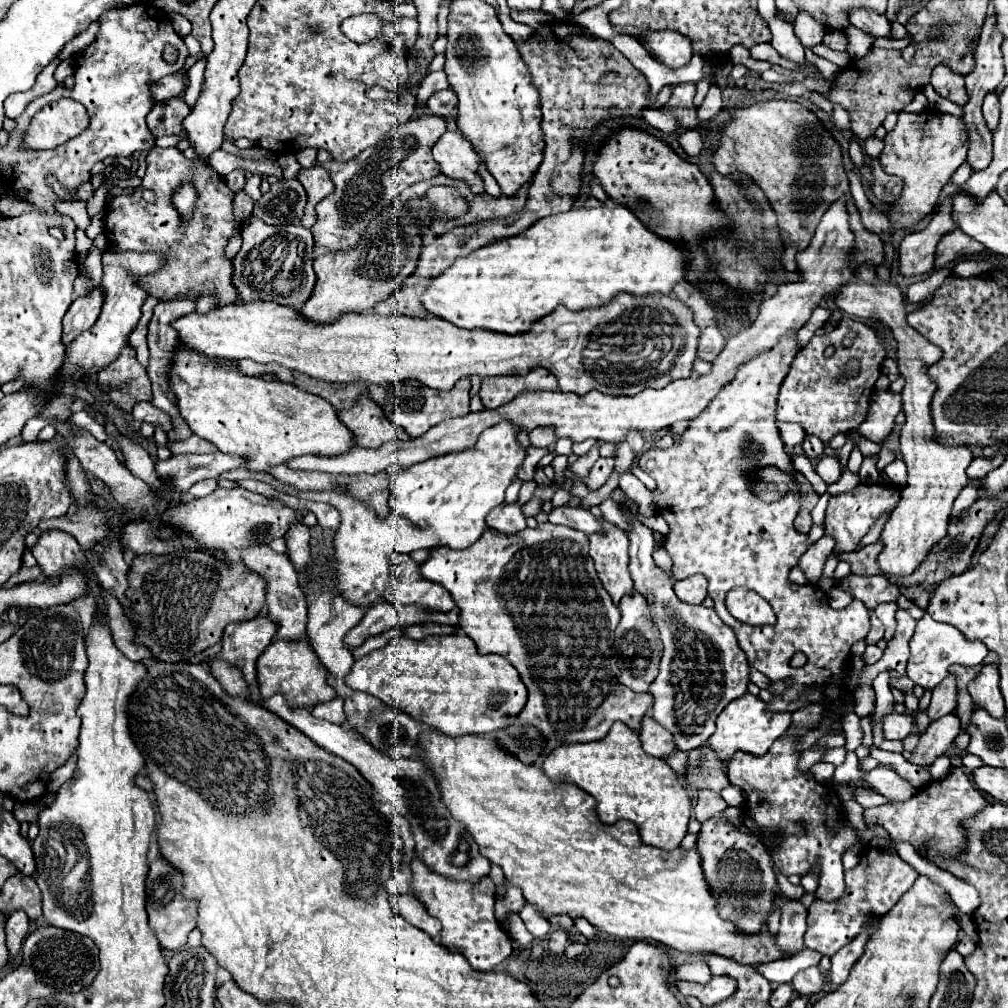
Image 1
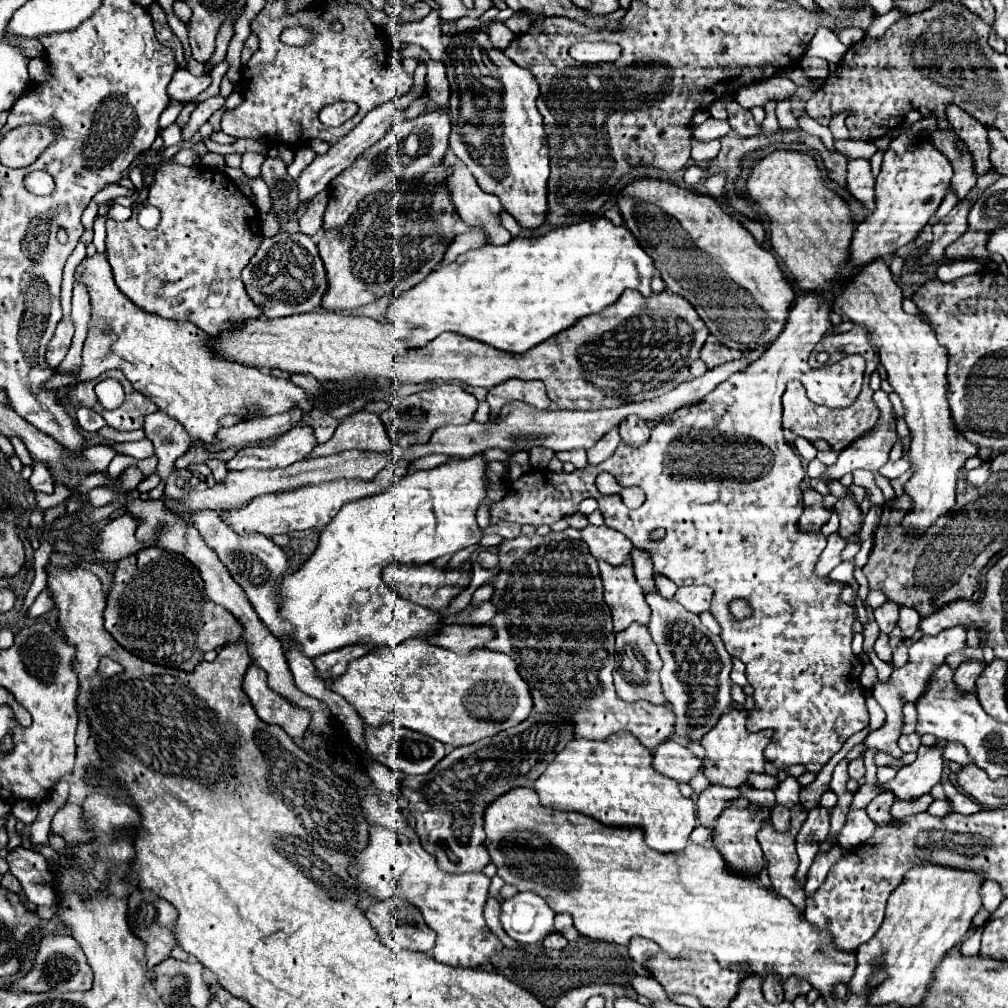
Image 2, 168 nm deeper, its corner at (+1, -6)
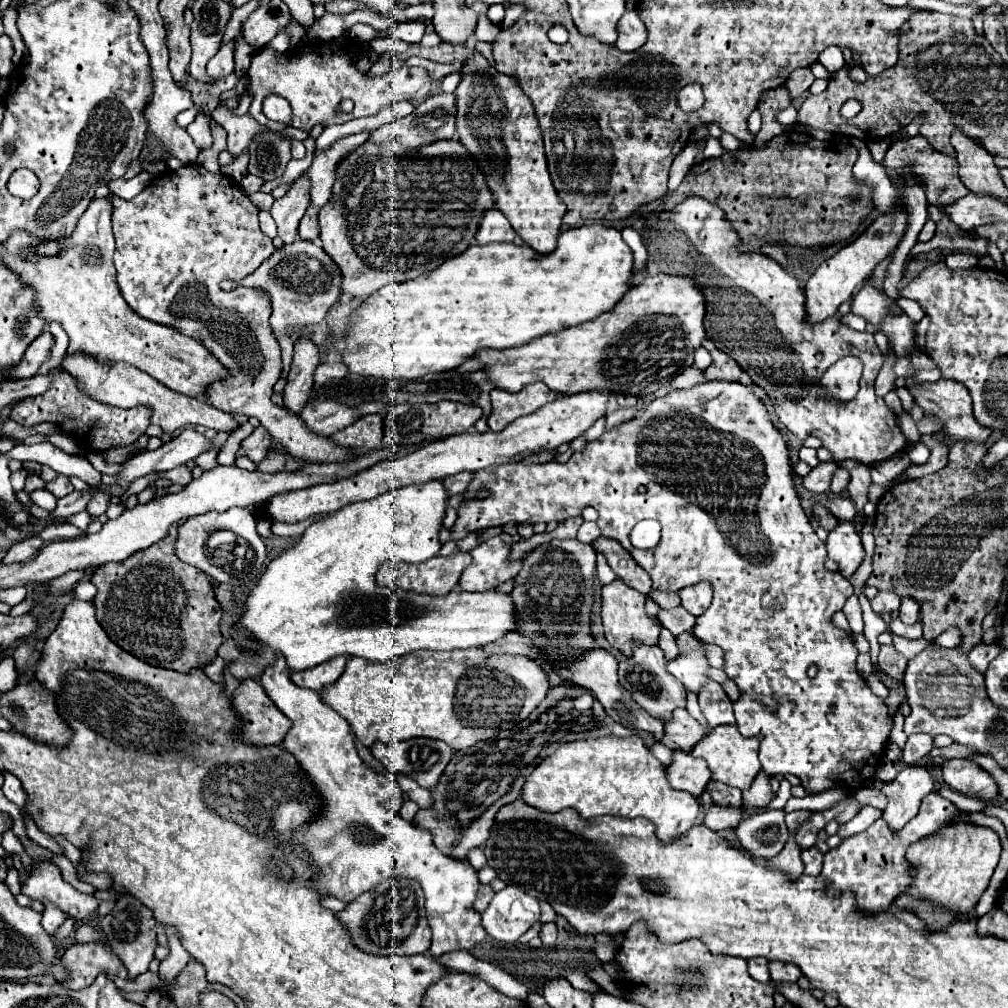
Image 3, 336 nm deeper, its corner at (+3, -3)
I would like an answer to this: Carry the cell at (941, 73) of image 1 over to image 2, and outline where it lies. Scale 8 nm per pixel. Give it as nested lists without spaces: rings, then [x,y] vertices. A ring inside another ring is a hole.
[[[946,106],[946,116],[950,126],[956,130],[956,134],[966,142],[968,150],[974,156],[976,162],[976,174],[984,174],[984,170],[988,170],[990,160],[990,146],[988,146],[988,134],[986,128],[980,126],[980,122],[976,118],[972,118],[968,112],[964,112],[960,106]]]

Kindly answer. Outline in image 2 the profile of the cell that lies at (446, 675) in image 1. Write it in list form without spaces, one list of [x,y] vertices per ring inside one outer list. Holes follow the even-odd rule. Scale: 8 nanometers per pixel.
[[[418,638],[404,640],[402,644],[390,648],[374,648],[366,656],[352,660],[346,674],[336,678],[330,688],[344,696],[356,708],[360,718],[370,726],[380,726],[388,720],[400,728],[416,730],[454,748],[496,736],[498,732],[526,720],[532,712],[532,696],[528,694],[528,684],[520,678],[516,662],[512,662],[512,658],[508,658],[506,654],[490,652],[484,648],[456,654]]]

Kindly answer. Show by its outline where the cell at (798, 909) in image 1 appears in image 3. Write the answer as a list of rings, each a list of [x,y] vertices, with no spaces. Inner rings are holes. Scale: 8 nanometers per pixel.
[[[794,837],[788,839],[786,847],[782,849],[782,855],[776,855],[774,859],[770,859],[768,867],[778,869],[782,873],[786,873],[792,879],[798,879],[804,871],[804,863],[800,859],[800,847],[794,843]]]

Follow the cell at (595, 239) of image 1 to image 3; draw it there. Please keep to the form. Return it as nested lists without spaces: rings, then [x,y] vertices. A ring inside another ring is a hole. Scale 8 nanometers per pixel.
[[[582,225],[578,229],[568,229],[564,233],[560,233],[558,237],[558,247],[556,251],[552,251],[550,255],[538,255],[536,251],[532,251],[530,247],[522,245],[514,245],[514,243],[490,243],[490,245],[472,245],[468,247],[462,255],[456,255],[454,259],[446,259],[446,263],[442,263],[442,267],[420,275],[418,279],[410,279],[404,283],[390,283],[384,285],[380,291],[376,291],[374,295],[370,295],[366,301],[362,301],[362,305],[348,317],[348,329],[344,335],[344,353],[342,353],[342,363],[348,367],[350,373],[358,373],[358,375],[366,375],[366,377],[378,377],[378,379],[416,379],[416,377],[424,377],[428,373],[440,373],[440,371],[452,371],[456,367],[460,367],[464,361],[468,361],[470,357],[474,357],[480,349],[508,349],[508,347],[520,347],[540,335],[546,333],[558,333],[568,325],[578,325],[584,321],[590,321],[606,311],[610,311],[610,307],[614,307],[620,297],[626,293],[628,279],[630,279],[630,271],[632,271],[632,251],[628,249],[628,245],[624,243],[624,239],[620,237],[620,231],[612,229],[612,227],[604,227],[604,225]]]

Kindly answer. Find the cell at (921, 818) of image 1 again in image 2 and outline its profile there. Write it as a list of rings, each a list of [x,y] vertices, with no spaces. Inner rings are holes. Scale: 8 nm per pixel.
[[[850,810],[846,818],[846,826],[842,828],[838,836],[838,844],[852,850],[858,844],[864,844],[874,832],[878,830],[878,824],[868,816],[866,810]]]

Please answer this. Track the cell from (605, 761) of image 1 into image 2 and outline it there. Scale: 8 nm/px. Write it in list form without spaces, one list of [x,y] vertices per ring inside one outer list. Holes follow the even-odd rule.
[[[628,732],[612,734],[604,742],[572,740],[568,746],[548,764],[546,772],[534,782],[534,790],[540,796],[540,804],[556,810],[572,810],[588,814],[612,828],[642,828],[644,842],[656,852],[678,852],[688,846],[688,836],[696,828],[696,804],[692,798],[684,798],[678,790],[678,782],[656,772],[652,768],[652,752],[646,746],[640,746],[636,738]]]

